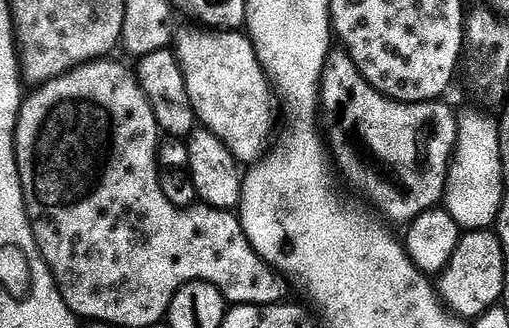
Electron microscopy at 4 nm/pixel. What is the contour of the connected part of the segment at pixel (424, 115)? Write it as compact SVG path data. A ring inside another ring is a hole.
M342 47L332 48L321 74L322 108L329 107L329 121L353 127L365 135L365 143L373 151L373 159L381 163L381 171L393 171L393 187L397 187L396 224L405 225L436 208L444 198L446 177L457 143L457 113L445 101L401 103L379 93L361 73Z

